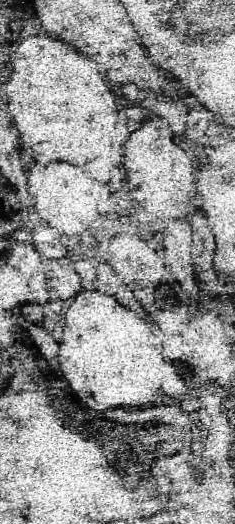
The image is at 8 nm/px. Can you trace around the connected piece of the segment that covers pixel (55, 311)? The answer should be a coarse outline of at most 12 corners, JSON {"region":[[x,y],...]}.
{"region":[[49,302],[43,328],[53,332],[63,316],[61,302]]}

